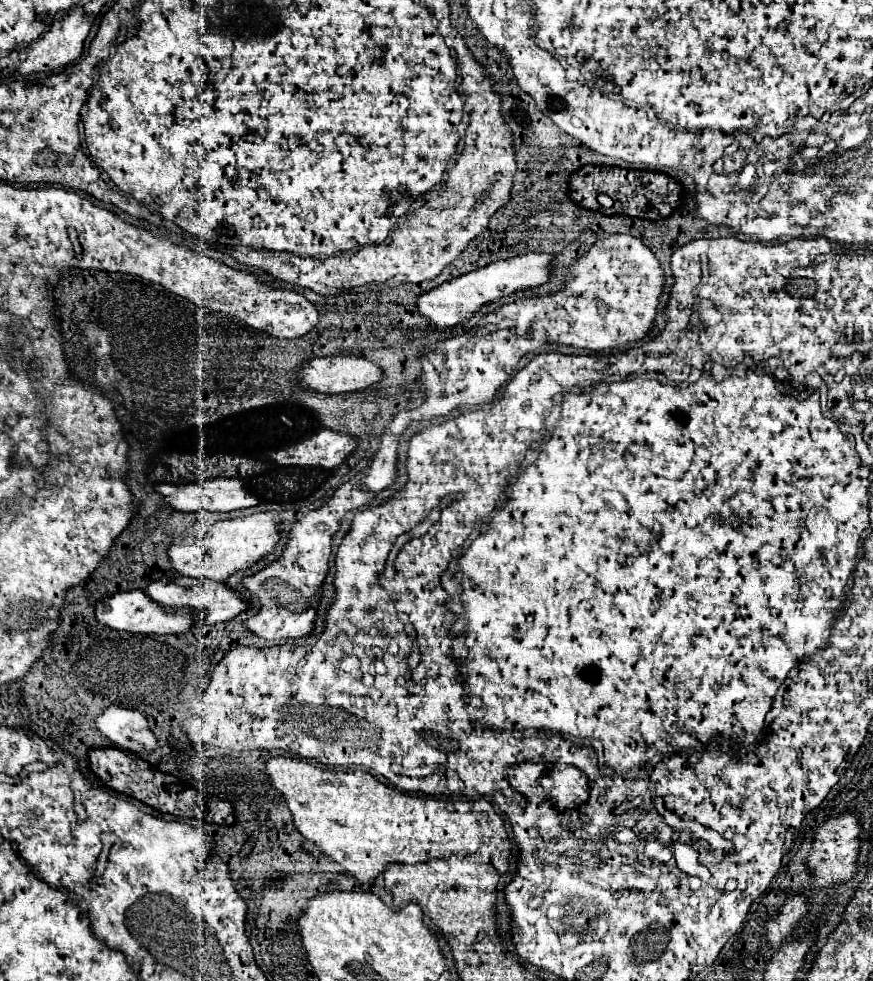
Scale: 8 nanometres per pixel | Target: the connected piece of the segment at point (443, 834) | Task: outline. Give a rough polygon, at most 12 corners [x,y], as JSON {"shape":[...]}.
{"shape":[[272,757],[294,825],[360,883],[476,853],[486,799],[418,799],[362,769]]}

